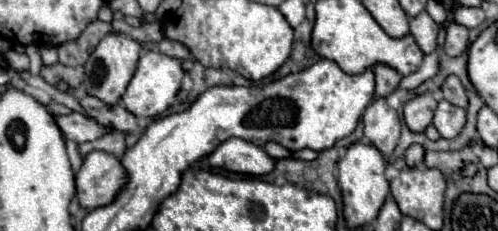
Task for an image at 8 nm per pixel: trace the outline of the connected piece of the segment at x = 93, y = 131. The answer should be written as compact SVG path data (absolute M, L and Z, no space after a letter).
M71 112L67 116L55 116L55 122L63 134L65 140L73 140L77 144L81 142L91 142L91 140L97 140L99 136L111 132L109 128L101 126L99 122L91 120L91 118L85 118L83 114L79 112Z

